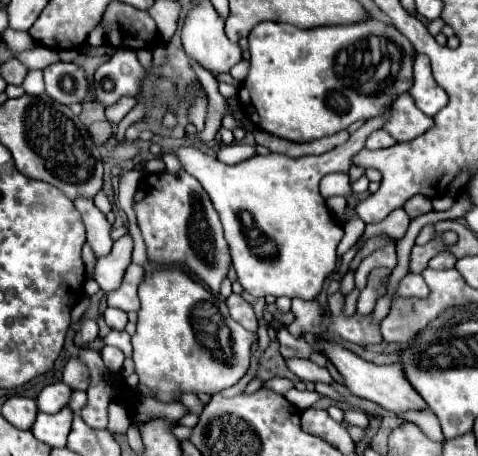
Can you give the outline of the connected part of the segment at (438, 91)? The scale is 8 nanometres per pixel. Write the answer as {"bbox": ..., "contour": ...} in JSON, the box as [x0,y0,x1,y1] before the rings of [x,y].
{"bbox":[408,54,450,116],"contour":[[[424,54],[416,56],[416,62],[414,62],[414,84],[408,90],[408,94],[414,98],[414,104],[426,116],[436,116],[450,100],[446,90],[436,84],[436,80],[432,76],[430,60]]]}

